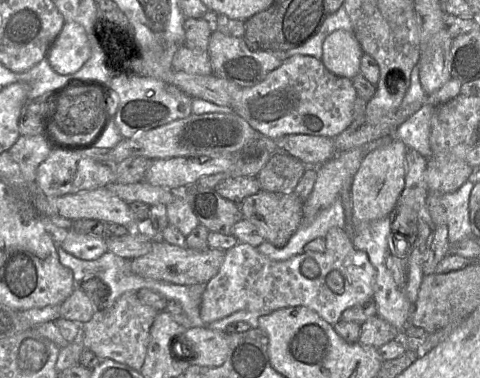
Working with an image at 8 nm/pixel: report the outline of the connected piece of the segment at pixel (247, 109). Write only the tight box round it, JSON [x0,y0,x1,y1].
[230,55,357,141]

